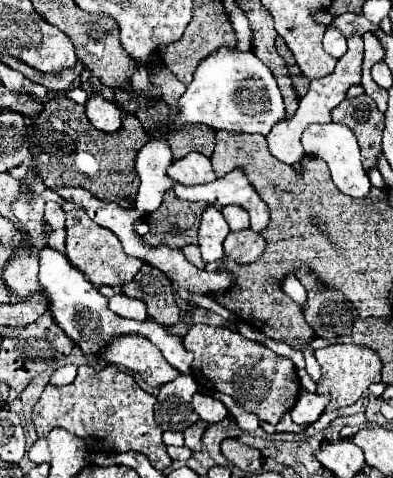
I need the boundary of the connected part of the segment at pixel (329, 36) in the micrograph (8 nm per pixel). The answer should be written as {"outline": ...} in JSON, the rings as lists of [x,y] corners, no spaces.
{"outline":[[[334,28],[326,30],[326,34],[324,34],[324,50],[328,54],[332,54],[334,58],[340,58],[346,54],[347,49],[347,40],[340,30],[334,30]]]}

